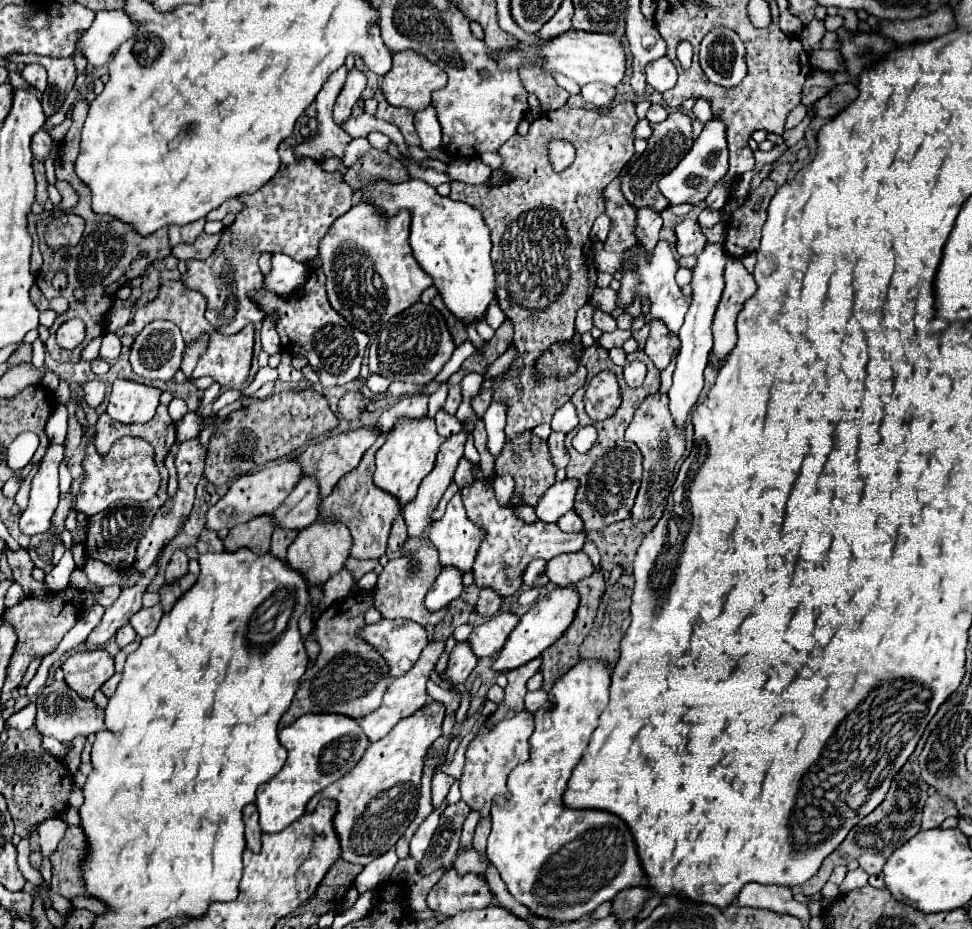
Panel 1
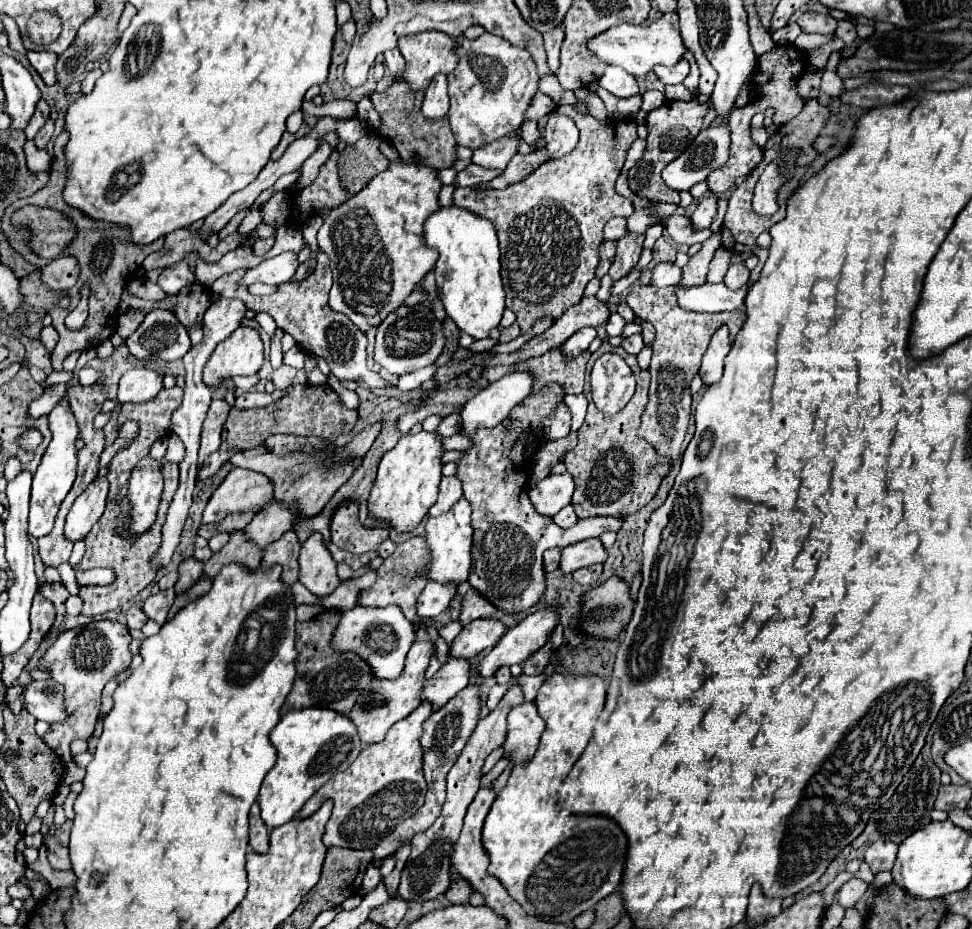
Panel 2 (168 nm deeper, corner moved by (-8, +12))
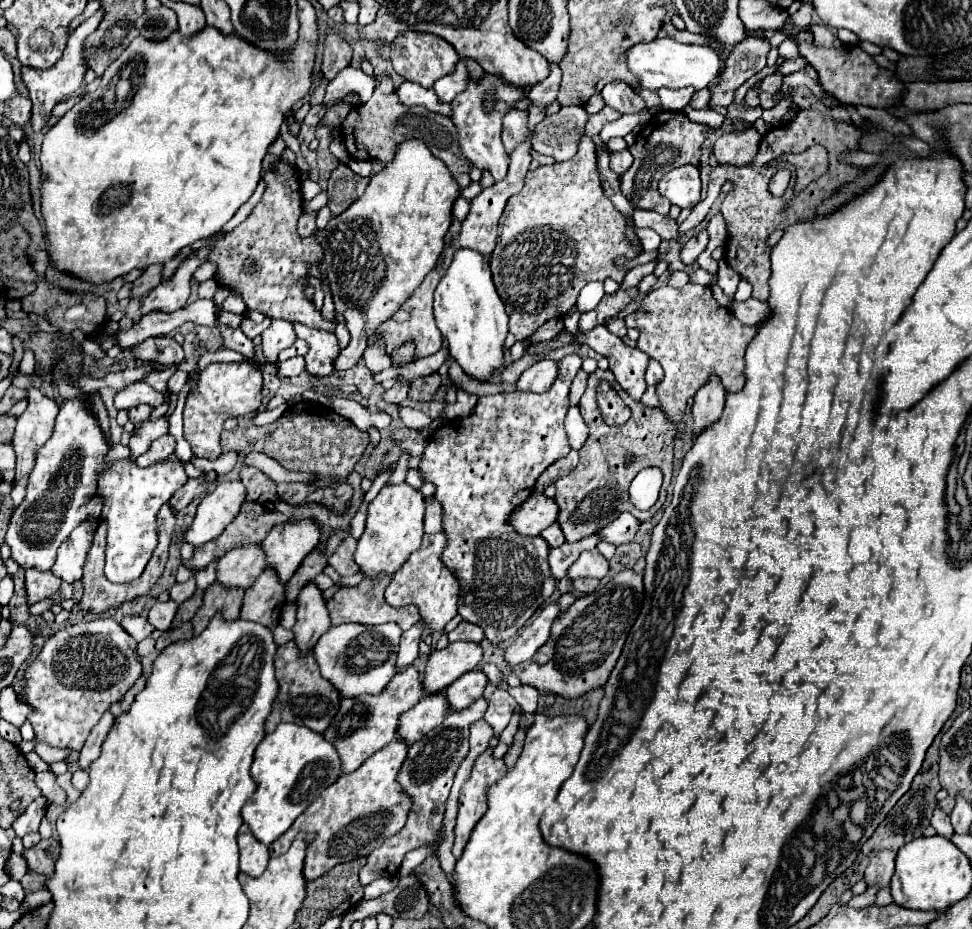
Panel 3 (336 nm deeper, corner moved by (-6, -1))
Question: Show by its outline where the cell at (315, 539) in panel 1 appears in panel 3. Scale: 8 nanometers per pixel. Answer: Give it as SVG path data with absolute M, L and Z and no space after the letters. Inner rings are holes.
M310 582L302 588L298 594L298 616L296 616L294 640L302 652L308 652L318 638L330 630L330 614L326 608L326 598L322 596L322 590Z

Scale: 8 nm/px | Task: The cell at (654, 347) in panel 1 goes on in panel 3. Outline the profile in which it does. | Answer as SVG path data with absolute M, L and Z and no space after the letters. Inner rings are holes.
M688 282L684 288L664 286L650 290L640 308L624 320L628 328L640 330L638 348L650 358L656 358L664 368L664 378L656 384L656 394L662 412L676 426L678 434L684 434L682 420L688 400L710 374L718 374L728 392L736 392L744 386L744 352L758 330L740 324L728 308L720 306L710 286Z

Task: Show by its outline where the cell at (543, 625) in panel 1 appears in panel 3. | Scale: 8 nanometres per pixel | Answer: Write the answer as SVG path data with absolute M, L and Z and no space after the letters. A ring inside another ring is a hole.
M472 670L460 676L456 682L452 682L446 688L446 698L450 702L450 710L460 710L474 700L478 700L484 694L484 688L488 684L488 676L484 676L482 670Z

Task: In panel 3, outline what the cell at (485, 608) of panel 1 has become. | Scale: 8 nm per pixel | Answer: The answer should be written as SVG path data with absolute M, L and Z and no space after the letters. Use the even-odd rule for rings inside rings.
M462 620L462 622L452 630L452 632L448 632L448 638L450 638L450 642L456 642L456 640L482 642L482 638L484 638L484 630L478 628L476 624L472 624L472 622Z

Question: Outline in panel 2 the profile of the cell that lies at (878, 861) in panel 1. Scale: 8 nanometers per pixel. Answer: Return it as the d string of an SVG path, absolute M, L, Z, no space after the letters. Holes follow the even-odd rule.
M876 841L872 843L866 853L864 853L864 863L872 869L872 873L880 873L880 871L890 871L896 859L896 851L898 845L892 841Z

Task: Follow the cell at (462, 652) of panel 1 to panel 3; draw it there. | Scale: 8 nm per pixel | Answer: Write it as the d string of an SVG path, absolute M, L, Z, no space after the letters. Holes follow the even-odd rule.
M444 692L424 696L414 708L400 716L398 738L406 744L412 744L426 736L430 730L442 724L444 716L448 714L448 700Z

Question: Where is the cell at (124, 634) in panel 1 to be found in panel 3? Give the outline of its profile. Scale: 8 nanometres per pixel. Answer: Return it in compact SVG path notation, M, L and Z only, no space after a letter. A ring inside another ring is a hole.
M126 616L126 618L122 618L120 624L136 642L142 642L154 630L152 624L144 616Z

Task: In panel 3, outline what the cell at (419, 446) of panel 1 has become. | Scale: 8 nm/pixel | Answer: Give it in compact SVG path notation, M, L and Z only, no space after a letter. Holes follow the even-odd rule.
M406 482L386 484L368 504L366 530L360 536L354 554L354 560L362 568L366 578L374 578L378 574L394 574L404 564L404 560L420 546L424 534L424 506L426 502L422 492Z

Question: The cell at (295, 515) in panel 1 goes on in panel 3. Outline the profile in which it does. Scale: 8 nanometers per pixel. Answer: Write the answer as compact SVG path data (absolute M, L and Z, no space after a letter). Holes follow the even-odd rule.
M244 544L232 548L218 562L218 582L224 586L248 588L266 568L266 552L262 544Z

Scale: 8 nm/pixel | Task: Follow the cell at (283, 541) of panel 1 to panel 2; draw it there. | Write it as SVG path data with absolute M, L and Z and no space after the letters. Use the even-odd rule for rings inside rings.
M288 531L278 541L274 541L268 549L264 549L260 567L270 569L274 565L280 565L284 583L292 585L298 579L298 553L300 553L298 537L294 531Z

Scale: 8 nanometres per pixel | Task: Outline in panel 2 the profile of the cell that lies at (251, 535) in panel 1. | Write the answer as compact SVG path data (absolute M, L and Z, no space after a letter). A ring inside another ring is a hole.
M234 531L224 549L220 553L214 553L212 559L204 565L204 571L208 579L214 579L226 563L238 563L246 571L256 571L260 567L260 559L262 551L252 541L248 541L242 531Z

